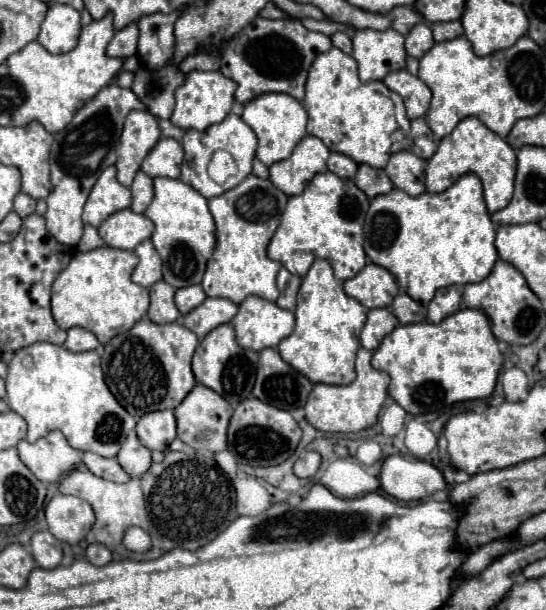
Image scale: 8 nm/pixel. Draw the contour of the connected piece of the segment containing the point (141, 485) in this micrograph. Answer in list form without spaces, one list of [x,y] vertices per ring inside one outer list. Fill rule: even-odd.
[[[169,446],[166,450],[150,450],[150,452],[152,463],[160,464],[152,464],[152,468],[146,474],[132,478],[126,484],[116,484],[98,478],[86,466],[78,466],[68,476],[62,478],[58,492],[88,500],[96,514],[96,524],[86,536],[90,544],[92,542],[104,544],[108,550],[120,554],[122,558],[154,560],[174,548],[186,548],[186,550],[202,548],[236,518],[234,488],[230,478],[220,468],[206,464],[200,466],[198,460],[190,458],[184,452],[174,452]],[[212,472],[216,472],[216,476],[208,476]],[[130,526],[140,526],[150,534],[154,544],[150,552],[136,554],[124,548],[122,538]]]

